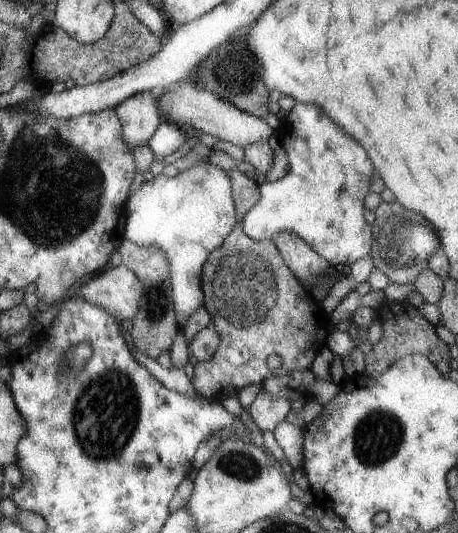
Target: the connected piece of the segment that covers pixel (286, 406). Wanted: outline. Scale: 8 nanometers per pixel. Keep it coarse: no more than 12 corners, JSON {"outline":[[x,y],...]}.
{"outline":[[260,392],[248,409],[262,433],[285,420],[291,400]]}

